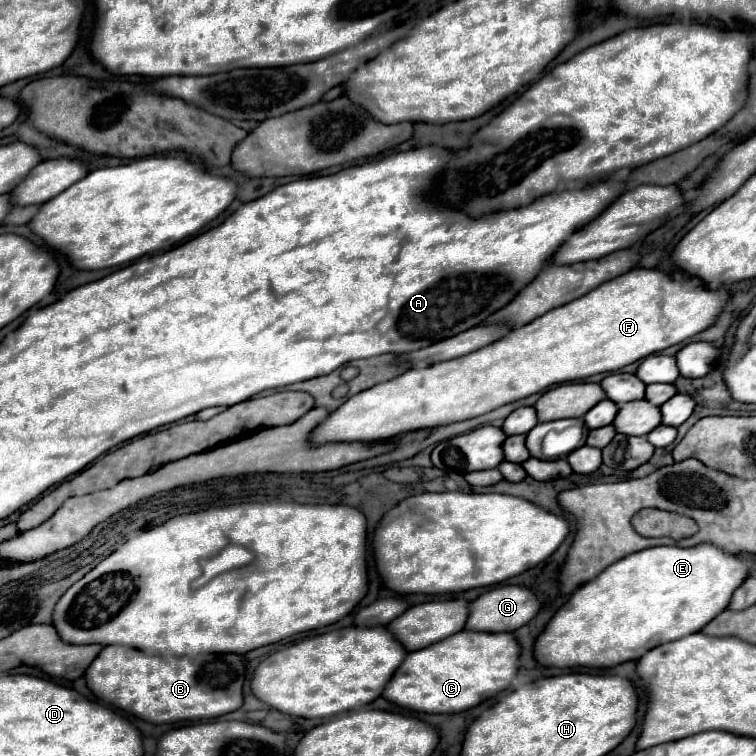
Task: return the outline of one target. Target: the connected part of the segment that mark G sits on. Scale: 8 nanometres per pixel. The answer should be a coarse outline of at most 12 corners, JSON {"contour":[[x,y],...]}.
{"contour":[[497,586],[471,602],[465,628],[513,632],[539,612],[527,586]]}

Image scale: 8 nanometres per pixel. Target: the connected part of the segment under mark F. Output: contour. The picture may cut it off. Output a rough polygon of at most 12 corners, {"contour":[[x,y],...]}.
{"contour":[[655,268],[487,348],[351,396],[323,440],[481,416],[717,322],[731,294]]}

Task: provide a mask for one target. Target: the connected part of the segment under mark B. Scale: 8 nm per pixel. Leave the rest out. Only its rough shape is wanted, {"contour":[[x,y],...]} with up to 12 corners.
{"contour":[[105,646],[85,672],[103,702],[153,724],[243,704],[239,654]]}

